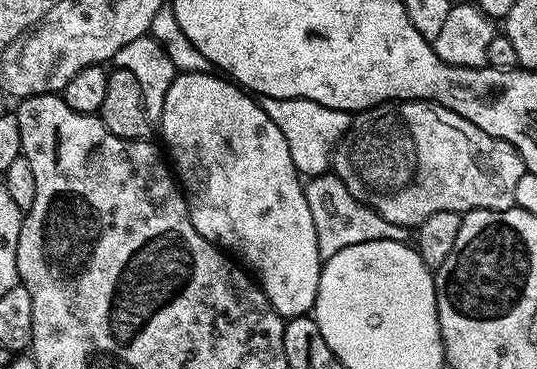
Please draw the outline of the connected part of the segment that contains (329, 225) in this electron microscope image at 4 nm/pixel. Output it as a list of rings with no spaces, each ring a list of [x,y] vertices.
[[[335,172],[308,178],[304,195],[306,204],[310,204],[310,216],[314,216],[314,228],[318,236],[321,259],[327,260],[330,256],[334,256],[334,252],[342,252],[342,248],[350,248],[350,244],[366,244],[370,240],[409,241],[409,227],[392,224],[378,211],[369,208],[365,202],[360,202]]]

